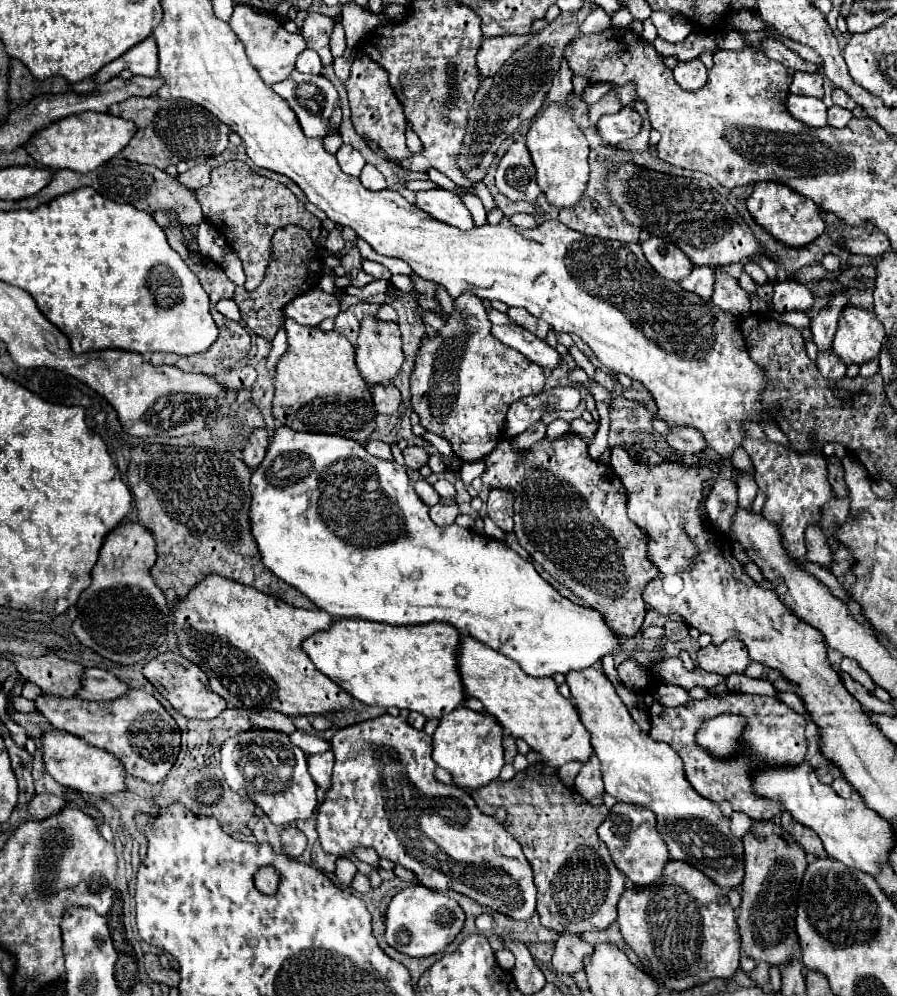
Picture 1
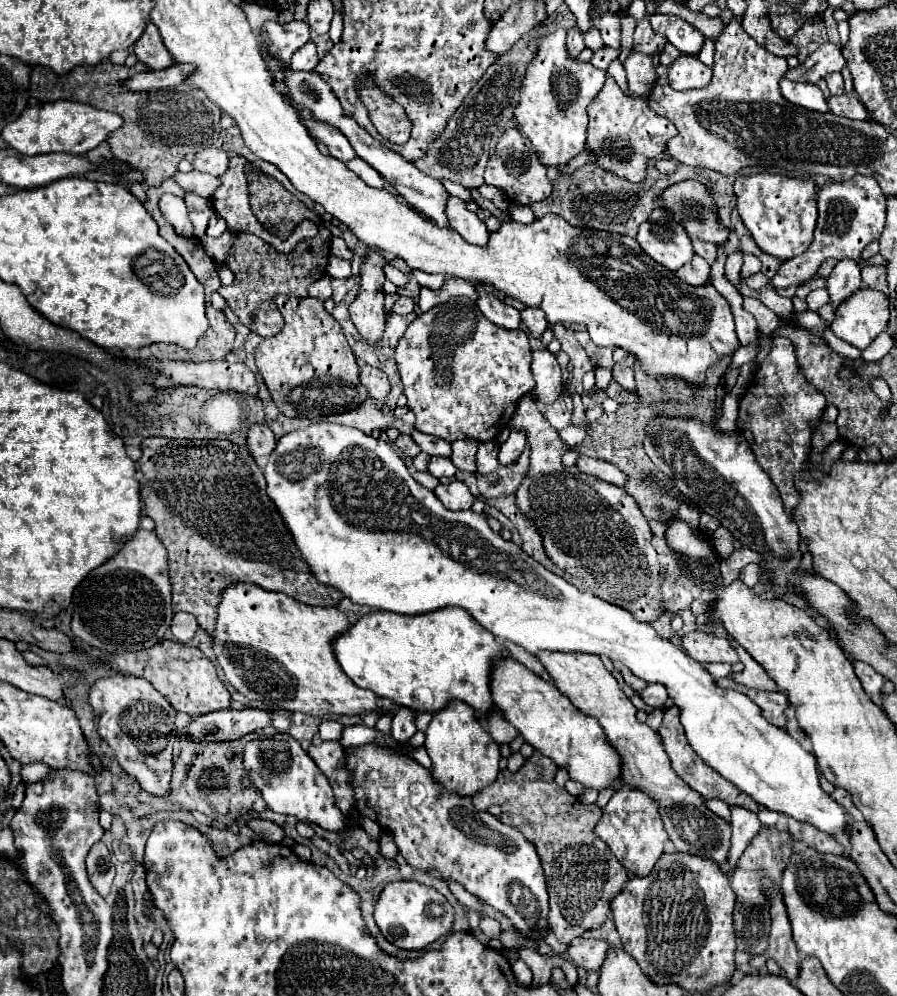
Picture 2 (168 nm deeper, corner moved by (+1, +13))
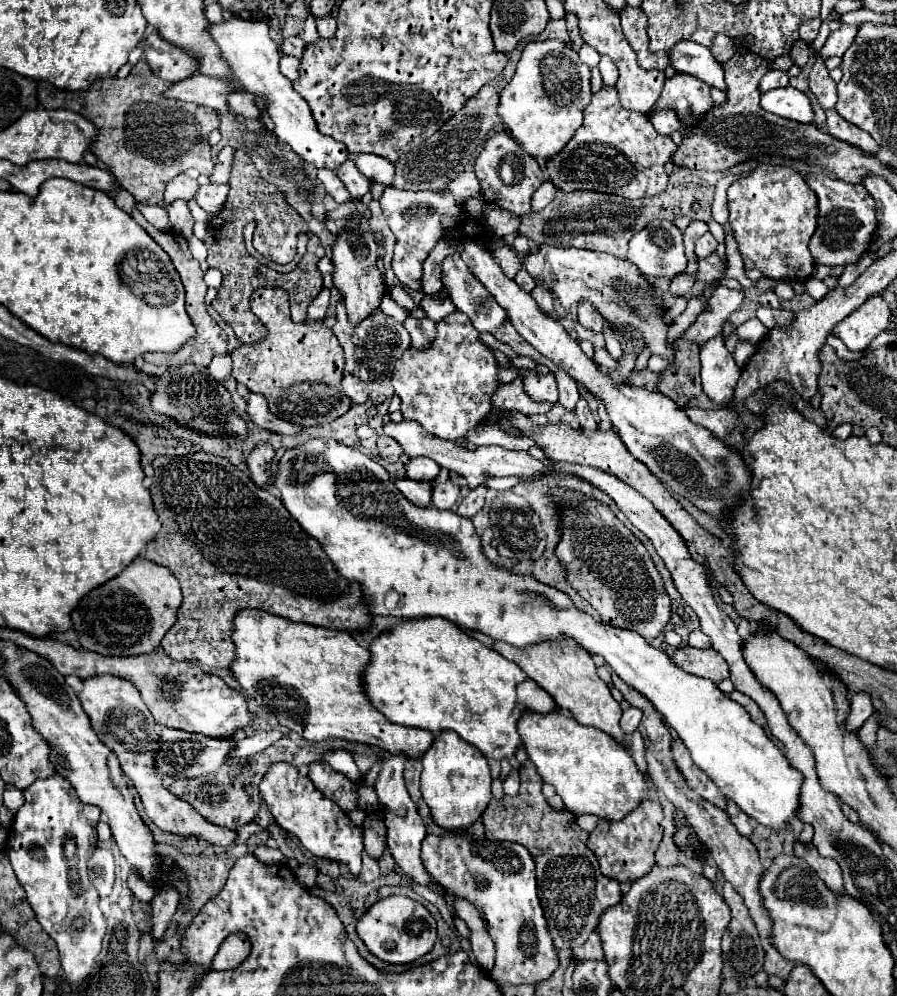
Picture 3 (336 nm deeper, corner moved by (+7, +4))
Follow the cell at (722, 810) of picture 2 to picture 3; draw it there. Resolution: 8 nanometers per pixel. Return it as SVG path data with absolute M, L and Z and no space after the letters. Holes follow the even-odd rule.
M612 673L612 683L614 687L624 695L624 699L632 705L632 707L638 707L644 711L644 717L642 717L642 723L640 723L640 733L644 737L644 743L646 743L646 759L648 759L648 773L656 785L656 789L660 789L672 803L674 807L684 813L686 821L692 825L692 829L696 831L698 839L702 841L702 845L706 847L706 851L710 853L710 857L714 859L716 867L722 871L722 875L726 877L726 881L732 883L732 887L742 895L742 899L746 901L748 909L750 909L750 917L754 919L756 927L758 927L758 933L760 933L760 941L762 941L762 947L766 951L766 957L764 957L764 971L768 975L778 975L782 979L786 979L790 975L790 971L794 969L794 963L784 959L776 947L772 947L772 917L768 915L768 911L764 911L764 899L760 899L760 879L764 875L764 867L760 863L760 855L758 855L758 849L756 845L738 833L738 829L734 827L734 823L730 821L728 813L714 807L712 803L706 803L704 799L700 799L694 791L688 789L684 777L678 773L674 761L672 761L672 755L670 755L670 731L668 727L664 727L662 723L662 717L656 709L652 709L652 703L648 703L648 699L644 699L644 695L640 695L638 691L632 691L632 687L628 687L616 673Z

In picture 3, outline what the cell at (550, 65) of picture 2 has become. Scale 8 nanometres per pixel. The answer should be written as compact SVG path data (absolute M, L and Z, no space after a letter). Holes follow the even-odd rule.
M556 39L532 41L524 47L512 81L500 93L498 115L512 139L528 155L538 161L548 161L582 127L582 111L590 99L590 67L578 59L578 53Z

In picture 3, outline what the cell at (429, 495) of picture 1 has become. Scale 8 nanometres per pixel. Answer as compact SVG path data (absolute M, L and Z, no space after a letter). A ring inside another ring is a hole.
M402 479L402 481L396 481L396 487L414 505L418 505L418 507L428 507L430 505L432 487L428 483L420 483L420 481L412 481L412 479Z

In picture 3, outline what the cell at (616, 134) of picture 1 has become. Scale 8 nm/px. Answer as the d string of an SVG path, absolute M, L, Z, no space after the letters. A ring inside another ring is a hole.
M604 85L598 93L594 93L590 105L584 109L584 123L576 131L576 135L570 139L570 143L560 151L556 157L548 159L548 179L562 191L576 191L576 189L592 189L602 193L614 193L626 199L640 199L650 197L666 189L668 173L666 163L670 155L676 151L676 143L670 135L660 135L652 127L648 115L624 111L618 103L616 87Z

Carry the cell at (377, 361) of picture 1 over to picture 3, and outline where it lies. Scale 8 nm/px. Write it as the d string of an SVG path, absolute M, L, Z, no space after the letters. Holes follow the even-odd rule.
M346 223L340 229L336 243L332 245L332 263L334 263L334 285L340 289L342 299L346 303L348 323L356 325L362 323L372 311L380 307L380 301L386 293L386 285L382 273L376 265L378 259L378 245L372 231L364 223Z

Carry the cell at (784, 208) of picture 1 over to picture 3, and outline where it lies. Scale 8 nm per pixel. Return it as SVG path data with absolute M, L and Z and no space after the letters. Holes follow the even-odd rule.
M760 165L748 177L734 181L728 187L728 211L730 211L730 225L734 229L742 259L746 269L758 269L764 277L778 279L808 279L814 271L814 261L808 251L808 241L816 229L816 215L818 215L818 199L808 183L790 167L772 167Z

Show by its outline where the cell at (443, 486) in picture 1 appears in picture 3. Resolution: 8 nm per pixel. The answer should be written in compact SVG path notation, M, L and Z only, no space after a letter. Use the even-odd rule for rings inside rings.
M410 459L406 463L406 475L414 481L434 481L436 475L440 473L440 467L436 467L436 463L432 459Z

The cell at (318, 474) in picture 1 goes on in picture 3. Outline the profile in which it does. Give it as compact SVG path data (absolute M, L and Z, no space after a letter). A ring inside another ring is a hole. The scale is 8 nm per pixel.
M322 437L288 449L278 461L278 471L272 485L280 491L280 501L288 513L292 513L300 527L304 527L304 531L308 531L308 535L312 535L320 547L324 547L324 553L328 555L330 563L334 563L336 571L340 571L344 579L360 583L362 599L372 615L390 615L398 619L444 617L460 627L480 631L496 641L506 641L520 649L544 641L574 639L588 653L602 655L610 669L626 685L642 693L656 707L666 723L678 733L696 767L702 769L748 817L776 831L788 827L788 823L796 819L800 783L804 777L800 771L794 771L788 759L784 759L782 751L764 733L764 729L750 719L742 705L732 701L712 681L700 679L698 675L688 675L688 671L676 667L676 663L672 663L664 651L652 647L636 631L596 621L592 615L578 609L566 593L548 587L530 575L512 573L492 563L486 557L482 539L468 517L454 511L440 511L434 505L416 507L414 503L408 503L408 499L396 491L394 481L380 463L354 447Z

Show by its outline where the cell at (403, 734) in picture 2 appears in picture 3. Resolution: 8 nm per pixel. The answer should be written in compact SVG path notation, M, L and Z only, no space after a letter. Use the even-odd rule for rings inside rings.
M400 753L400 755L390 755L386 761L384 761L384 767L376 779L376 793L378 793L378 801L380 801L380 807L384 811L384 819L386 819L386 827L388 827L388 849L392 853L392 857L396 859L398 867L404 871L406 877L410 877L412 881L420 883L420 885L426 885L430 889L436 889L436 885L432 883L432 877L430 873L424 869L422 865L422 859L420 859L420 843L422 839L426 837L426 827L422 823L422 817L418 815L416 811L416 805L412 803L406 787L404 787L404 767L408 763L408 755Z

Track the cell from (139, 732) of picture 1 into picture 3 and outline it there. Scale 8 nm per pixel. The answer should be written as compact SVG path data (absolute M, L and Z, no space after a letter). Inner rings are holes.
M96 675L84 681L84 689L80 693L80 703L86 715L92 721L92 729L100 737L100 741L112 749L120 761L124 775L136 787L140 801L144 805L146 815L164 831L180 833L180 835L196 835L204 837L208 843L216 843L220 847L234 845L238 833L228 831L228 827L208 823L198 811L194 811L186 801L172 795L164 785L162 777L156 771L156 751L160 749L160 733L162 727L152 719L146 703L140 699L136 687L120 677L112 675Z

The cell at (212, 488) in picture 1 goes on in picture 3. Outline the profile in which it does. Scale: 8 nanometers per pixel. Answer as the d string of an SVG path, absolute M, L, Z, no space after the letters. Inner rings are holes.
M204 451L182 457L160 455L154 459L152 467L154 477L150 495L162 521L162 529L150 541L150 551L144 551L144 557L168 567L182 585L178 621L162 639L162 647L172 659L196 659L208 667L228 669L234 659L234 643L230 639L232 619L234 613L244 607L264 609L296 623L330 629L352 631L370 627L370 613L362 601L360 585L342 579L320 545L300 529L282 501L268 489L256 487L246 471L234 467L226 457Z

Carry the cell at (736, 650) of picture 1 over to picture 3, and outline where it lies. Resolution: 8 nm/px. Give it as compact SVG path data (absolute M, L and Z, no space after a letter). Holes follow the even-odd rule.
M686 645L686 647L678 647L676 651L678 653L674 653L672 661L688 673L706 677L716 685L720 683L720 679L726 679L730 675L728 663L724 663L724 657L714 649L694 649Z

